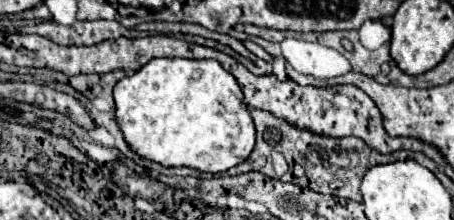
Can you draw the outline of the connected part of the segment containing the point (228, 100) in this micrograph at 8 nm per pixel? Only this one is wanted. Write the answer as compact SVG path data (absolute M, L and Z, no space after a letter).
M153 58L133 76L121 78L115 88L117 122L125 142L143 158L155 160L161 166L189 166L201 172L219 174L245 162L255 146L255 126L249 114L245 96L233 74L217 60L187 60L187 58Z

